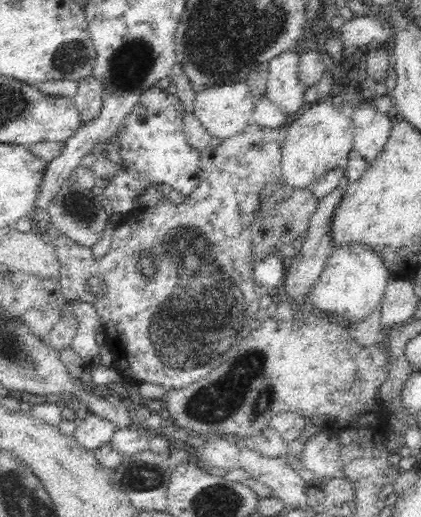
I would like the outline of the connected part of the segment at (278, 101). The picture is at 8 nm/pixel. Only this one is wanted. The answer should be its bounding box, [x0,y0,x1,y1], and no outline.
[265,51,304,120]

